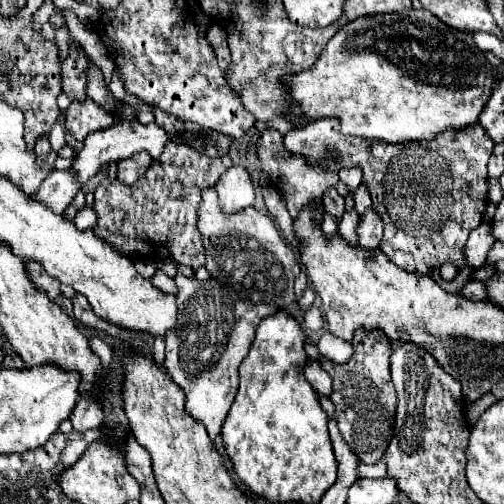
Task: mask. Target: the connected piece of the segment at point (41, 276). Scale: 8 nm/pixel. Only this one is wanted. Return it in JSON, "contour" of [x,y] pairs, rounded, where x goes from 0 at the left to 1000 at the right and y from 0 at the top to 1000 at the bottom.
{"contour":[[[58,518],[50,534],[54,534],[58,558],[65,562],[65,569],[89,577],[89,581],[97,585],[97,593],[109,593],[113,585],[121,585],[121,577],[117,577],[117,558],[105,554],[101,546],[89,546],[85,530],[81,530],[73,518]]]}

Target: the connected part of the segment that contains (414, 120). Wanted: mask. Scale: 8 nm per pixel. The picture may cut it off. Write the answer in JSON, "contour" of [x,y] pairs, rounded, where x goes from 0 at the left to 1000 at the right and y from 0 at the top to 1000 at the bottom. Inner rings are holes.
{"contour":[[[815,14],[796,26],[708,34],[681,50],[653,77],[621,133],[558,153],[558,165],[569,173],[577,200],[565,236],[577,236],[585,252],[605,252],[641,232],[665,232],[673,236],[673,260],[681,268],[788,288],[804,280],[855,280],[879,260],[946,244],[950,224],[978,181],[982,141],[958,101],[942,89],[935,65],[907,62],[875,46],[859,26]]]}

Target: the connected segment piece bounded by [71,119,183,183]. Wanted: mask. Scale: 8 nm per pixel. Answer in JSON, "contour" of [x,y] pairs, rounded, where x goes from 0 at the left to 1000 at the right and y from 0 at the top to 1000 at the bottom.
{"contour":[[[232,236],[224,252],[212,252],[212,256],[200,256],[200,260],[188,260],[185,268],[173,268],[169,280],[165,280],[165,296],[153,304],[141,335],[149,335],[153,343],[153,355],[157,363],[169,363],[177,351],[185,351],[204,327],[220,323],[220,319],[240,319],[272,300],[292,300],[300,304],[304,315],[312,315],[323,300],[323,292],[343,280],[343,284],[363,284],[363,276],[351,268],[351,272],[339,272],[327,256],[319,256],[312,244],[296,244],[296,248],[280,248],[272,236],[264,240],[252,240],[252,236]]]}

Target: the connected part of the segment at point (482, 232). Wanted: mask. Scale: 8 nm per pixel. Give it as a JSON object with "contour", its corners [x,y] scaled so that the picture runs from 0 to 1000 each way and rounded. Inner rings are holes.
{"contour":[[[958,438],[946,454],[935,458],[935,466],[923,482],[923,522],[935,538],[946,538],[958,526],[970,494],[978,490],[978,474],[974,474],[970,454],[974,454],[970,442]]]}

